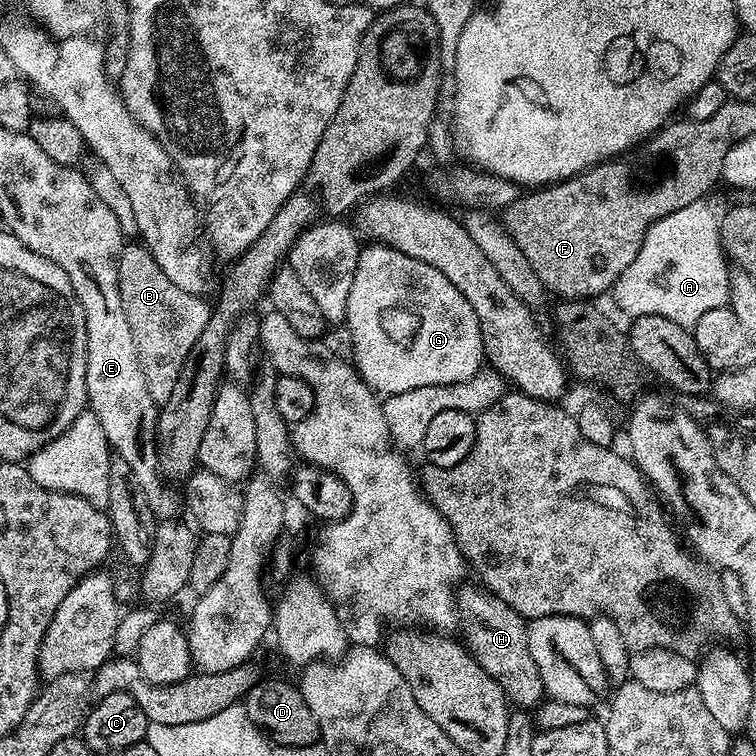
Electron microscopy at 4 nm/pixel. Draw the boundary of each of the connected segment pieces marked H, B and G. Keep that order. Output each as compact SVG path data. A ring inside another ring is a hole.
M461 583L456 592L456 606L461 621L468 623L463 641L472 657L503 688L509 703L521 709L533 709L544 698L545 690L538 666L530 654L528 626L525 617L520 616L502 598L498 598L479 583Z
M140 242L124 245L118 262L118 294L122 298L122 310L126 310L126 322L130 322L130 330L138 346L150 398L162 406L166 398L170 398L170 390L174 390L174 382L180 377L186 354L190 354L190 346L194 346L198 334L202 334L206 326L209 305L207 308L199 295L186 293L170 282Z
M361 258L354 270L344 320L352 339L351 359L360 377L373 392L384 398L422 386L457 384L474 378L486 360L474 306L470 306L454 282L450 282L446 274L434 270L434 266L407 258L392 259L396 260Z

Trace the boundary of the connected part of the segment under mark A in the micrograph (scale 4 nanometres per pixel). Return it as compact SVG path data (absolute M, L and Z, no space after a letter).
M707 199L690 202L690 206L682 206L682 210L674 210L674 214L666 214L666 218L658 218L658 222L654 222L654 226L646 230L642 250L638 250L634 262L630 262L626 270L622 270L614 289L616 304L628 315L628 318L658 314L690 330L698 322L698 318L706 314L706 310L718 310L729 303L732 295L732 277L729 261L720 244L721 217L708 203Z

